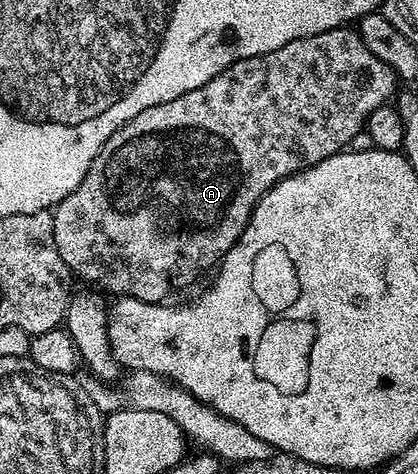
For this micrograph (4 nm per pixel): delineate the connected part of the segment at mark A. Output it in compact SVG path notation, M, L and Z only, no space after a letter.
M342 25L307 37L299 37L271 53L235 61L230 67L225 67L223 73L211 77L207 85L199 85L199 89L191 89L175 97L175 101L167 101L151 109L143 109L139 117L131 117L131 121L127 121L119 130L111 133L103 149L99 149L95 161L91 161L83 181L79 181L77 188L52 208L53 232L55 233L55 245L59 249L59 257L63 257L70 276L77 278L78 275L85 282L82 284L90 288L108 293L110 296L113 294L113 297L130 295L139 301L164 304L168 300L165 298L168 297L173 283L179 287L200 271L209 266L212 268L233 248L235 241L249 223L257 202L276 183L281 183L287 177L297 175L307 170L308 167L314 167L319 161L346 150L352 144L349 142L357 134L360 136L364 132L367 117L375 113L375 109L386 106L394 98L398 90L397 86L399 87L399 80L395 72L386 63L379 61L379 57L375 57L375 53L371 53L367 45L363 45L361 34L349 25Z

